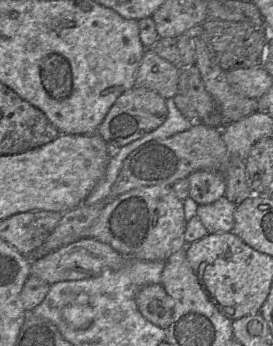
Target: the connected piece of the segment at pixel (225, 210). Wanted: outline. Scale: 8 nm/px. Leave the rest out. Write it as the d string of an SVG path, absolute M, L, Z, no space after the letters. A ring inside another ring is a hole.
M223 196L211 204L198 205L196 216L209 234L232 232L236 207L236 204Z

